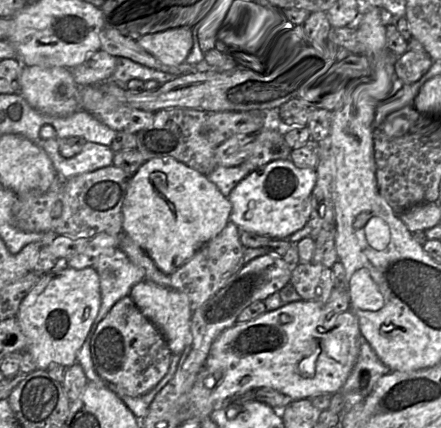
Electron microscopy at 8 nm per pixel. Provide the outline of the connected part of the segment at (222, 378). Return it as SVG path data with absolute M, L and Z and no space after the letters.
M304 300L292 302L224 330L211 345L204 365L210 375L215 376L215 385L211 390L214 410L238 393L260 388L271 388L293 401L340 392L358 359L362 335L358 318L351 310L327 317L324 305Z

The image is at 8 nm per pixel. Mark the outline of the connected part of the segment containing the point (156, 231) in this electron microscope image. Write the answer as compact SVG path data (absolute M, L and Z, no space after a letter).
M173 157L145 161L132 176L122 206L122 232L136 242L165 274L172 274L230 221L232 205L207 177Z

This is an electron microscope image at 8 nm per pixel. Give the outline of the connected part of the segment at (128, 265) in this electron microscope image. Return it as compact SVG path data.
M116 248L110 255L100 256L94 268L99 275L101 293L101 306L95 318L97 319L96 323L94 324L96 325L96 330L98 324L109 313L114 304L123 297L129 296L132 287L146 278L145 271L133 264L120 248Z

